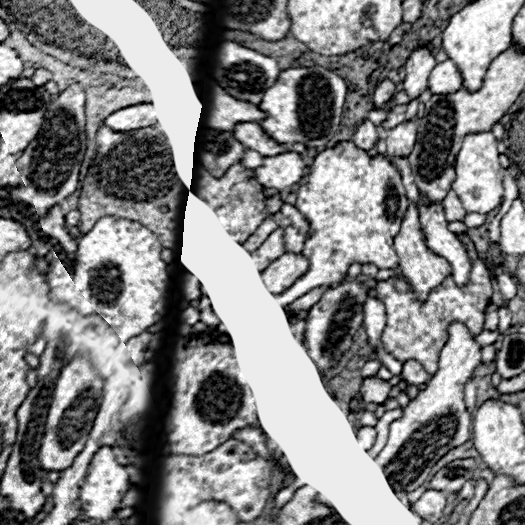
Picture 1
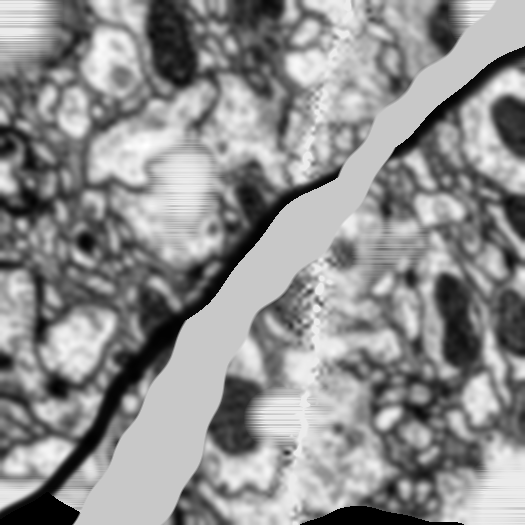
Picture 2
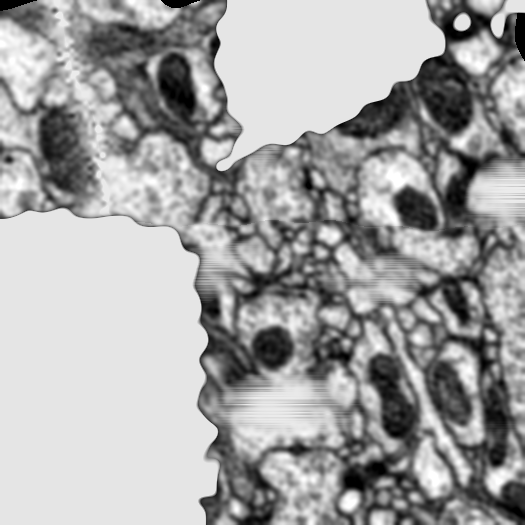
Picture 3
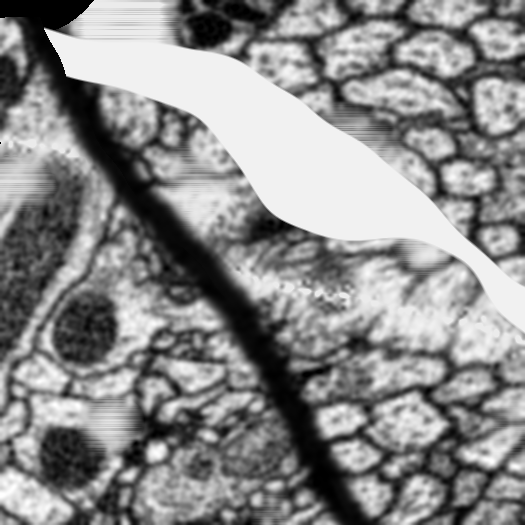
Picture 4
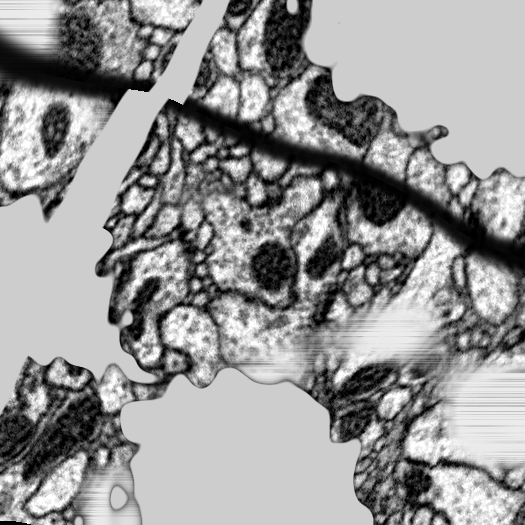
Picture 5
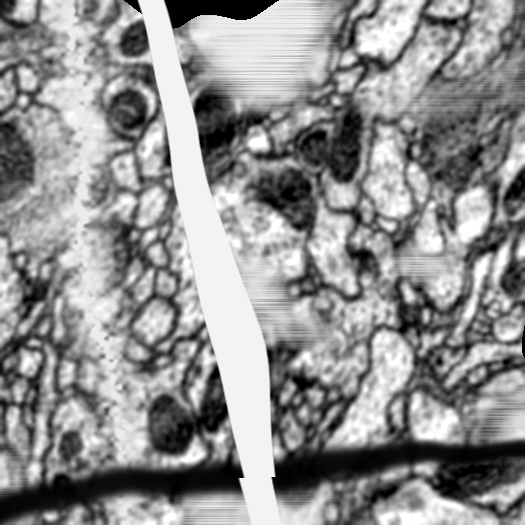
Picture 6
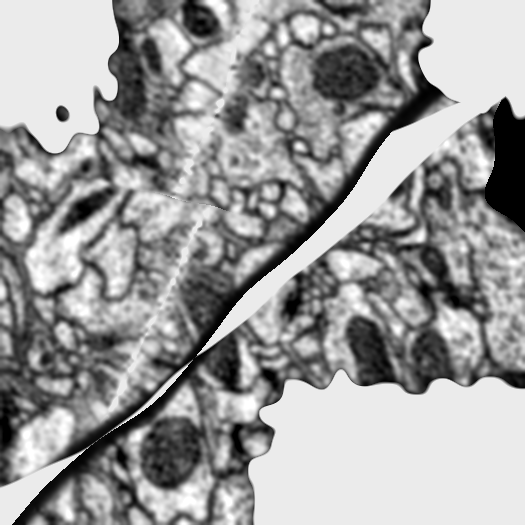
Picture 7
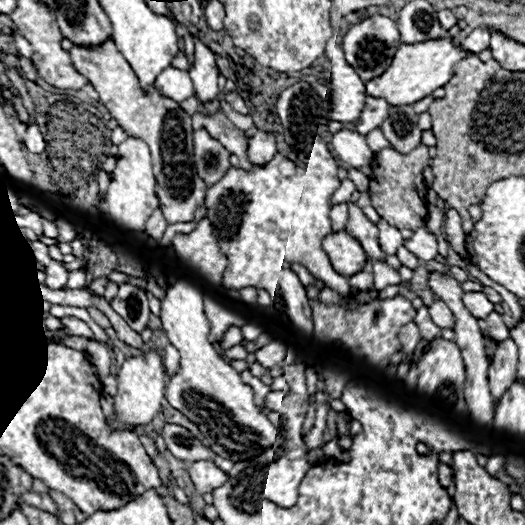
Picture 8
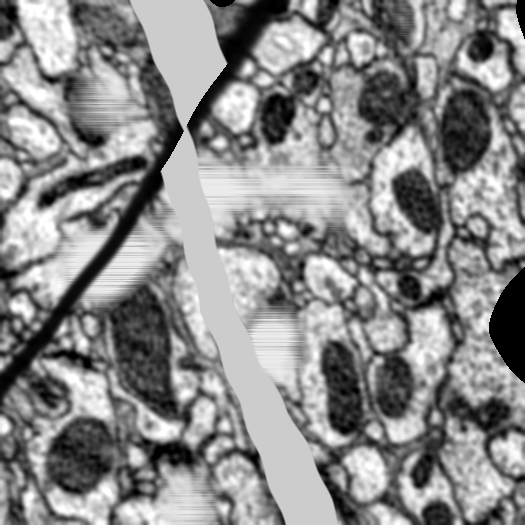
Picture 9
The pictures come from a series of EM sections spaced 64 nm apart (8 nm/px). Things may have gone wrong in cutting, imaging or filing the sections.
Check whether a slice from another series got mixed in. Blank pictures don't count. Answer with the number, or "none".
4

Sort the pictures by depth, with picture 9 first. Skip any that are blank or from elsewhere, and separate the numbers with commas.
9, 7, 2, 3, 1, 8, 6, 5

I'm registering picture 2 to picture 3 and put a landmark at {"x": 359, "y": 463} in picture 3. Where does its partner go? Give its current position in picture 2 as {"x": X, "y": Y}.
{"x": 413, "y": 382}

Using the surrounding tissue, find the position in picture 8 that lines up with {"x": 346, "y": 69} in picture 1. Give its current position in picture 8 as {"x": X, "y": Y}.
{"x": 273, "y": 85}

